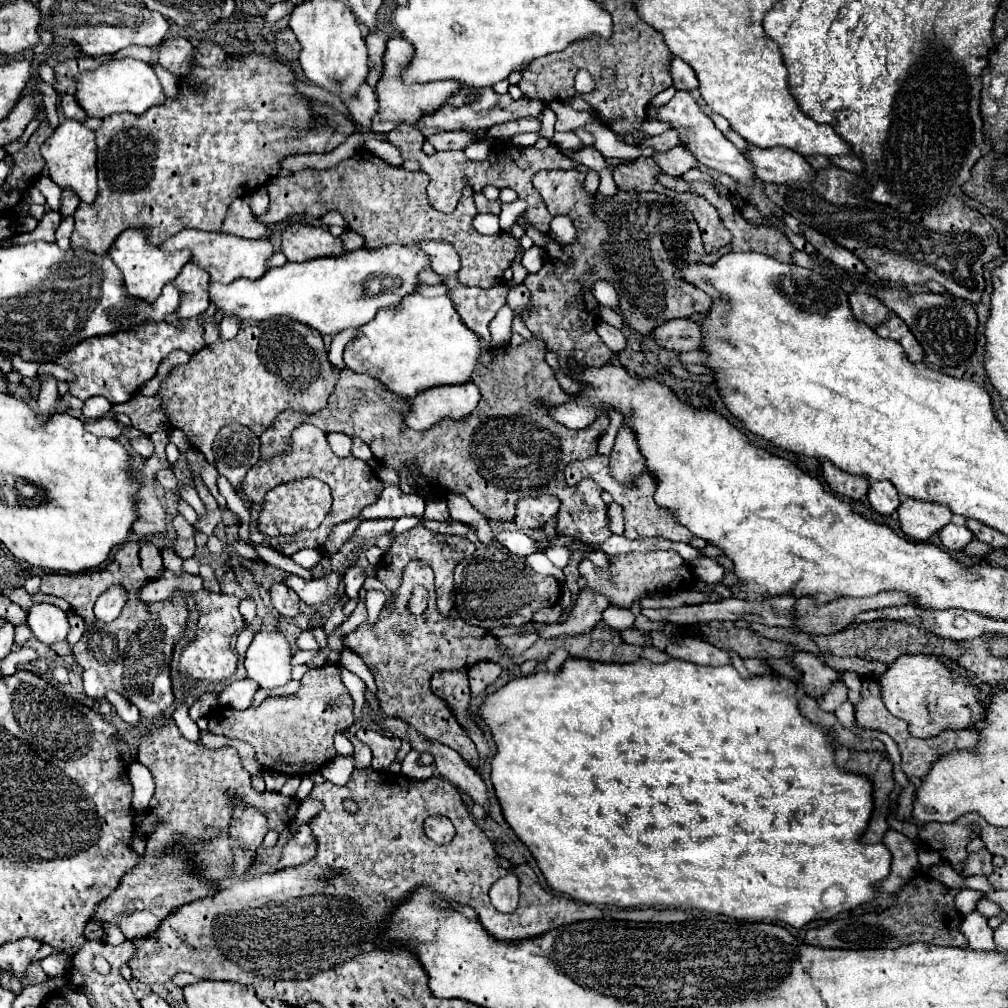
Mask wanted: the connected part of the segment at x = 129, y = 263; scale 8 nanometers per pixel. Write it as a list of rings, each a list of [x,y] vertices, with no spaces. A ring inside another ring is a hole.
[[[128,228],[124,230],[116,242],[110,248],[110,258],[114,264],[124,272],[124,284],[132,296],[140,296],[144,300],[154,300],[154,296],[160,294],[162,286],[170,280],[174,280],[184,264],[190,262],[192,252],[190,250],[176,250],[176,252],[166,252],[160,246],[156,246],[152,240],[148,240],[148,234],[144,228]]]

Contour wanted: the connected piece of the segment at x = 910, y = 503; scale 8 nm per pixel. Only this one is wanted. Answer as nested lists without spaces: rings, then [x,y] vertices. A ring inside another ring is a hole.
[[[904,498],[898,508],[898,518],[904,534],[908,534],[912,540],[926,542],[934,532],[950,522],[952,512],[944,504]]]

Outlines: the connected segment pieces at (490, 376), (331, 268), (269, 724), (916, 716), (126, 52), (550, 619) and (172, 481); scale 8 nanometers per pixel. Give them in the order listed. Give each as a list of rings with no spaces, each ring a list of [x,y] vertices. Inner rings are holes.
[[[532,336],[532,340],[524,340],[518,346],[506,344],[506,346],[490,348],[490,352],[484,354],[480,372],[472,376],[476,386],[482,390],[482,400],[476,412],[460,420],[460,424],[436,424],[436,428],[424,432],[408,428],[404,424],[404,414],[410,412],[412,402],[396,396],[376,378],[368,374],[352,372],[350,368],[344,368],[340,372],[340,380],[336,384],[336,392],[332,394],[332,400],[328,400],[328,408],[316,412],[316,416],[306,416],[306,422],[318,426],[326,434],[342,432],[350,438],[360,438],[370,446],[374,458],[380,464],[390,466],[396,472],[402,472],[406,468],[414,480],[424,478],[430,488],[442,490],[444,494],[464,494],[470,500],[470,504],[490,520],[500,520],[500,518],[512,520],[516,516],[516,504],[522,498],[542,496],[542,494],[558,496],[562,506],[556,514],[558,520],[556,532],[566,536],[576,536],[588,546],[598,546],[612,536],[608,506],[600,498],[602,488],[594,480],[582,480],[580,486],[570,496],[566,496],[564,464],[594,456],[598,448],[598,440],[606,432],[610,418],[604,412],[600,412],[596,420],[582,430],[570,430],[564,424],[552,420],[550,410],[572,400],[572,396],[560,388],[554,370],[544,360],[546,352],[548,348],[544,340],[538,336]]]
[[[414,244],[378,248],[378,252],[360,248],[338,258],[320,258],[300,264],[286,262],[280,268],[270,268],[254,282],[244,278],[230,284],[210,282],[208,300],[216,306],[216,310],[232,314],[238,322],[260,322],[286,316],[318,330],[320,334],[334,336],[340,330],[370,322],[378,308],[400,304],[402,296],[416,290],[416,272],[426,266],[430,266],[428,256]]]
[[[324,664],[304,674],[302,686],[294,696],[266,698],[258,708],[234,710],[228,706],[216,708],[208,714],[208,730],[212,734],[238,738],[254,746],[256,760],[272,772],[290,776],[314,774],[328,760],[336,758],[334,734],[354,722],[354,700],[340,680],[338,664]],[[328,704],[332,704],[328,708]]]
[[[904,654],[900,660],[896,660],[886,674],[878,678],[882,684],[882,700],[886,708],[900,720],[906,720],[910,726],[910,732],[916,738],[932,738],[938,736],[944,730],[964,730],[972,728],[976,722],[984,720],[984,706],[980,702],[980,692],[972,684],[968,684],[964,678],[958,680],[958,676],[938,658],[934,656],[922,656],[922,654]]]
[[[132,46],[132,48],[124,48],[120,52],[116,52],[114,56],[104,56],[104,62],[108,62],[110,58],[112,60],[122,60],[122,58],[136,58],[136,60],[142,60],[142,62],[152,62],[152,50],[146,48],[146,46]]]
[[[554,606],[554,608],[544,608],[544,610],[534,612],[532,622],[534,624],[554,624],[554,622],[560,622],[560,618],[562,618],[562,608]]]
[[[172,468],[160,470],[160,472],[156,474],[156,480],[158,480],[166,490],[178,490],[178,480],[176,480],[176,476],[174,476]]]

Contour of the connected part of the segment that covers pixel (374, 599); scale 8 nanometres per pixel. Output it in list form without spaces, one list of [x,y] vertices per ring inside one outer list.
[[[370,590],[368,592],[368,596],[366,596],[366,608],[368,608],[366,626],[374,626],[378,622],[378,614],[384,608],[384,602],[386,602],[384,592],[380,592],[380,590]]]

